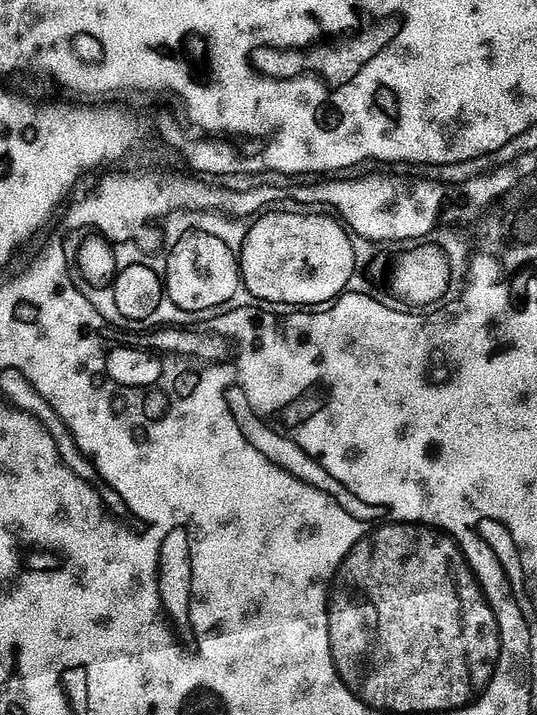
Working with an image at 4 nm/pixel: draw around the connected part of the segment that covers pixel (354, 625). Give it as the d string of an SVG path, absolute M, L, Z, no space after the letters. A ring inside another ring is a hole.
M376 520L376 524L372 524L372 528L368 528L368 532L364 532L364 536L360 536L360 540L356 540L356 544L352 544L344 556L340 556L340 564L332 568L328 582L325 615L327 660L334 667L338 664L364 664L364 660L360 660L360 640L372 628L384 636L384 640L380 640L380 644L384 644L384 648L380 648L380 652L384 652L384 656L380 656L380 664L404 664L404 660L400 660L400 652L408 652L408 648L400 648L400 644L412 644L412 664L428 664L428 660L432 660L432 652L440 648L440 644L432 644L432 640L440 640L440 636L432 636L432 628L472 628L472 632L484 632L488 628L488 632L492 632L492 664L504 664L504 624L500 624L500 612L496 612L496 604L492 604L492 596L488 596L484 576L480 576L480 572L476 572L476 564L472 564L472 556L468 556L464 540L460 540L452 528L444 528L444 524L432 524L432 520Z

